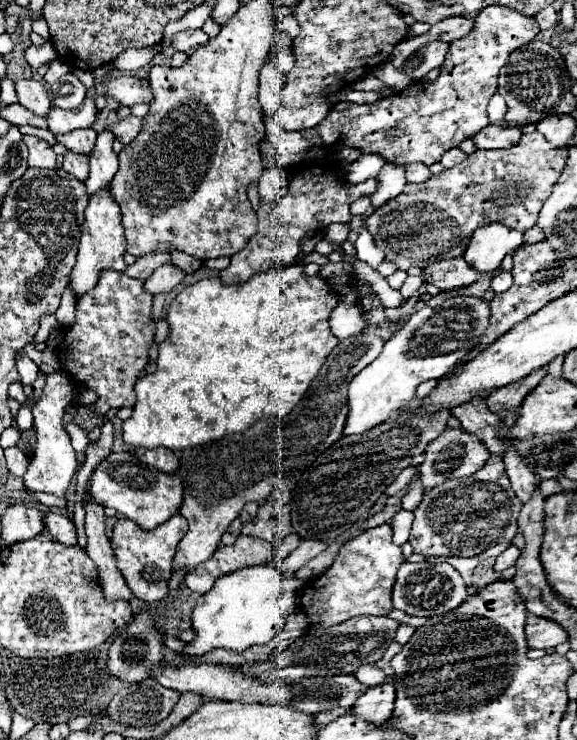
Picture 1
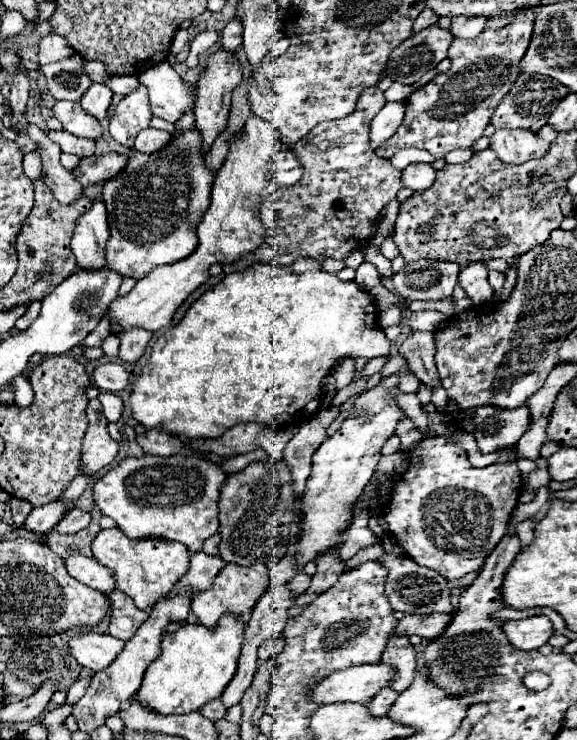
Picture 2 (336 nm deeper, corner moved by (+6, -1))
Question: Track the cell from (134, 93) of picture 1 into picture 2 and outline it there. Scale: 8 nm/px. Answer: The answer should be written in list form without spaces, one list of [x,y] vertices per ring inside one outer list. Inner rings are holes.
[[[160,62],[140,72],[138,78],[150,81],[150,110],[154,116],[176,122],[186,110],[194,108],[196,92],[184,86],[184,80],[168,62]]]

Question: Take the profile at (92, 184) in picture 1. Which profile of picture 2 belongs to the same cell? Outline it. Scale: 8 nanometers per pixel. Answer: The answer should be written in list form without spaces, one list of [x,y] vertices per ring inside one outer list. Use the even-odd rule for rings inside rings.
[[[98,196],[92,200],[92,208],[86,210],[78,220],[72,236],[72,252],[78,268],[102,268],[104,266],[104,244],[108,240],[106,206]]]

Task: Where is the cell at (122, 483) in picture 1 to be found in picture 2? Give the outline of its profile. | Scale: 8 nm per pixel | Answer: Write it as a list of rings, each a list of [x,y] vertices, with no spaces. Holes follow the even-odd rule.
[[[176,454],[176,456],[126,456],[112,468],[104,478],[94,484],[94,502],[102,514],[110,516],[116,526],[128,538],[166,538],[182,542],[190,552],[202,550],[202,544],[208,536],[218,530],[218,494],[220,484],[226,474],[222,468],[216,468],[210,460],[198,458],[194,454]]]

